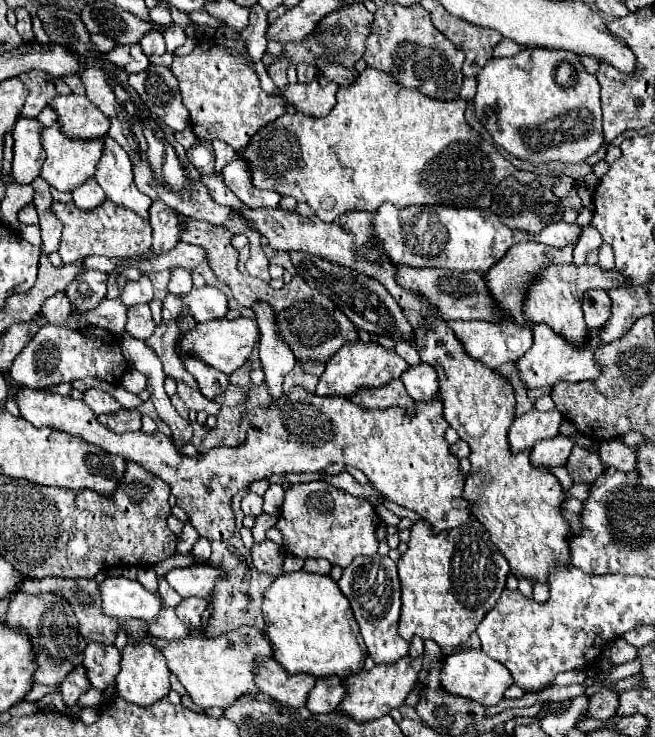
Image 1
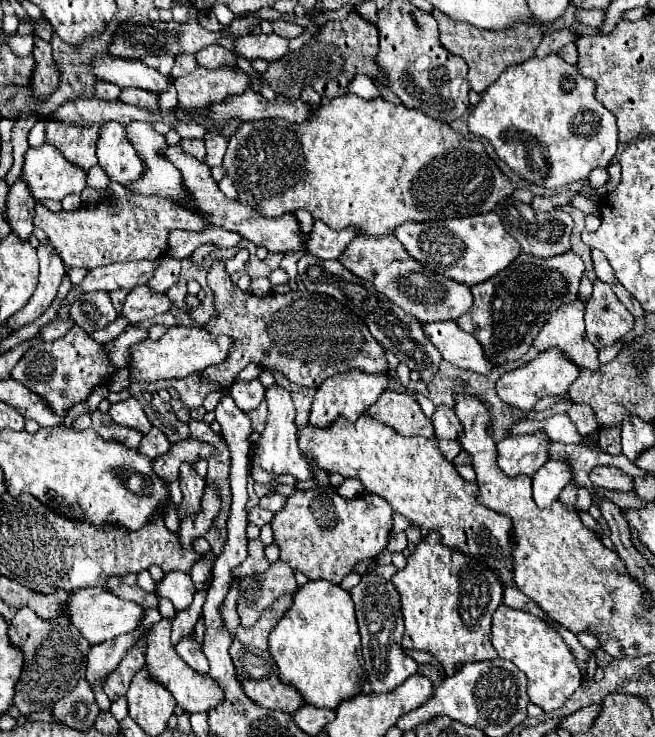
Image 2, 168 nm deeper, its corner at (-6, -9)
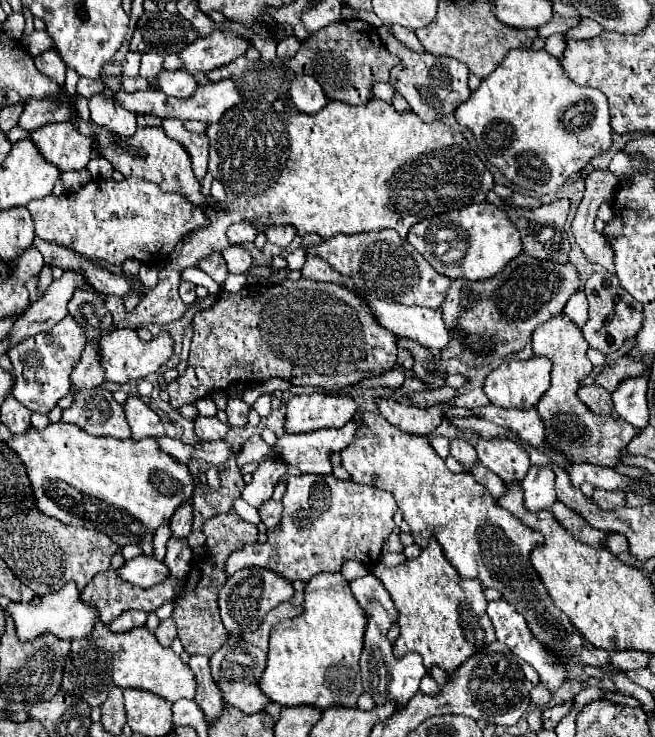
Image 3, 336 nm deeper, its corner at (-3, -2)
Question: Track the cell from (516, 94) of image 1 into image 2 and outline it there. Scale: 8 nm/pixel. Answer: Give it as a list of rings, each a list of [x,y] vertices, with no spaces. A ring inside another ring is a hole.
[[[558,54],[546,58],[530,58],[516,66],[508,66],[492,86],[486,88],[482,100],[472,108],[468,130],[486,138],[496,154],[524,180],[556,190],[564,184],[588,178],[594,168],[608,168],[618,150],[618,128],[614,116],[596,100],[596,84],[584,78],[574,64],[564,62]]]

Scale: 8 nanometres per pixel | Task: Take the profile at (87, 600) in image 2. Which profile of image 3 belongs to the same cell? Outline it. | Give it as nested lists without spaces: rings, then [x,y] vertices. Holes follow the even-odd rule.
[[[67,583],[63,589],[41,595],[41,597],[37,595],[29,603],[9,603],[5,613],[13,617],[15,631],[21,641],[33,641],[47,633],[51,633],[59,639],[81,639],[93,631],[93,625],[99,619],[97,609],[93,609],[91,605],[81,601],[79,589],[75,583]]]

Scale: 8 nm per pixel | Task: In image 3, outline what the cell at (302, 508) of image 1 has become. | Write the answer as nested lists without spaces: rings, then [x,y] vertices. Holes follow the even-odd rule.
[[[287,475],[287,491],[283,495],[283,519],[277,529],[269,531],[269,539],[265,545],[245,545],[233,551],[225,563],[227,575],[243,567],[263,567],[275,571],[277,575],[285,577],[287,581],[309,581],[313,575],[319,573],[339,573],[343,561],[355,559],[363,565],[375,565],[381,557],[381,547],[387,535],[395,529],[393,513],[397,505],[389,491],[373,489],[367,485],[359,485],[351,479],[337,479],[331,475]]]

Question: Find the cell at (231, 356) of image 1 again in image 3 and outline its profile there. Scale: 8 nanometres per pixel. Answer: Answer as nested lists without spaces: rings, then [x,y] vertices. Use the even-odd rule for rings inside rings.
[[[127,329],[109,331],[101,337],[97,337],[97,345],[99,345],[101,367],[105,369],[105,379],[113,381],[113,383],[129,383],[129,381],[143,379],[145,375],[159,371],[161,365],[171,357],[171,351],[173,351],[173,339],[167,333],[145,343],[131,329],[129,331]]]

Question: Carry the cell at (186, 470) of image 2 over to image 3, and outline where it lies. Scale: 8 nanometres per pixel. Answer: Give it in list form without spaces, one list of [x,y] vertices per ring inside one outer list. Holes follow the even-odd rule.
[[[183,503],[171,517],[169,529],[171,529],[171,537],[179,539],[179,537],[187,537],[191,533],[191,523],[193,523],[193,503]]]

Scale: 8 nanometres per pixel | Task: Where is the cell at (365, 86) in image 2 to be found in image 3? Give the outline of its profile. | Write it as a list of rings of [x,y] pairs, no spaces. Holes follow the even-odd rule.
[[[375,83],[375,97],[377,99],[383,99],[383,101],[391,103],[393,95],[395,95],[395,89],[389,83]]]

